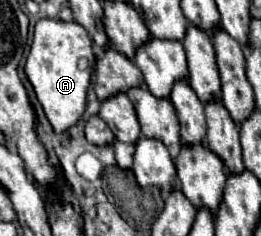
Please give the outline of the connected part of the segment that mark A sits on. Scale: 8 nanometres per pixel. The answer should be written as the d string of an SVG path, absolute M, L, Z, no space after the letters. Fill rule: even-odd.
M38 20L34 30L32 48L26 60L26 76L34 86L38 102L44 108L56 134L62 134L78 122L86 108L86 90L90 86L96 56L92 52L92 40L88 32L76 22L64 20Z

